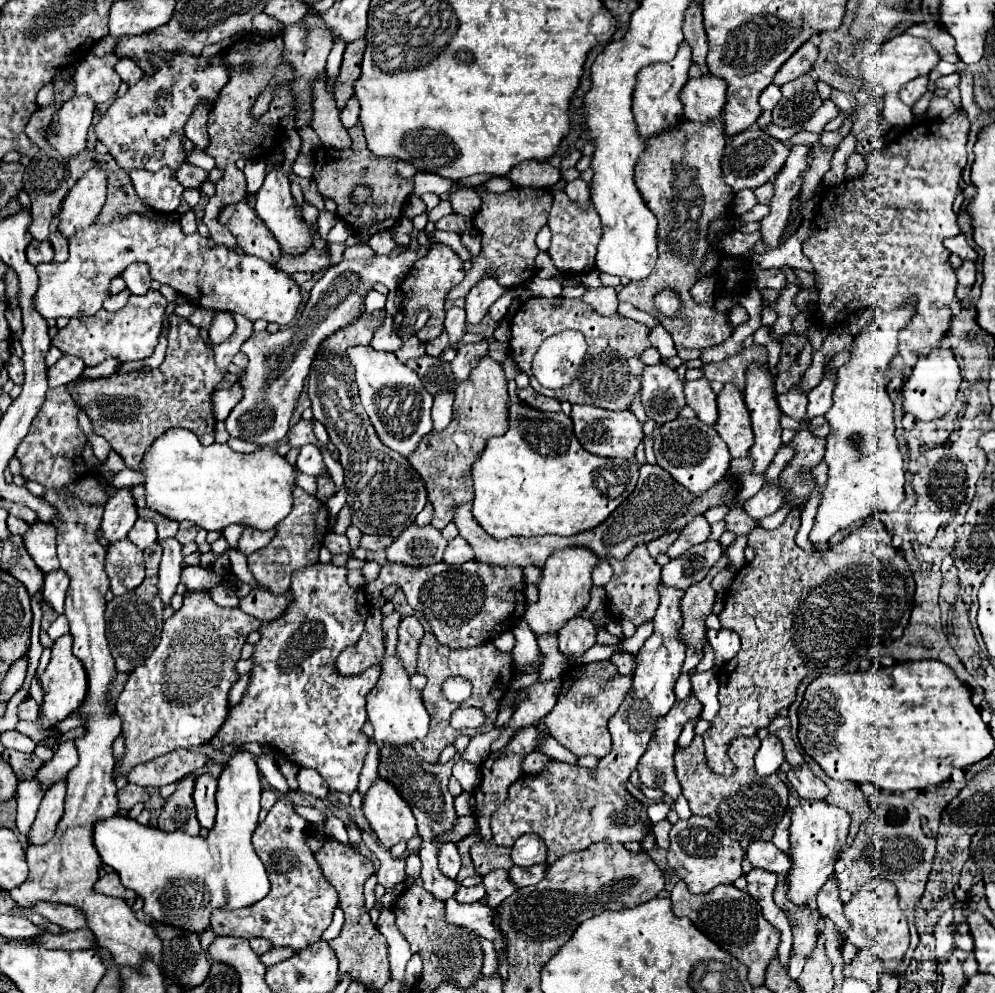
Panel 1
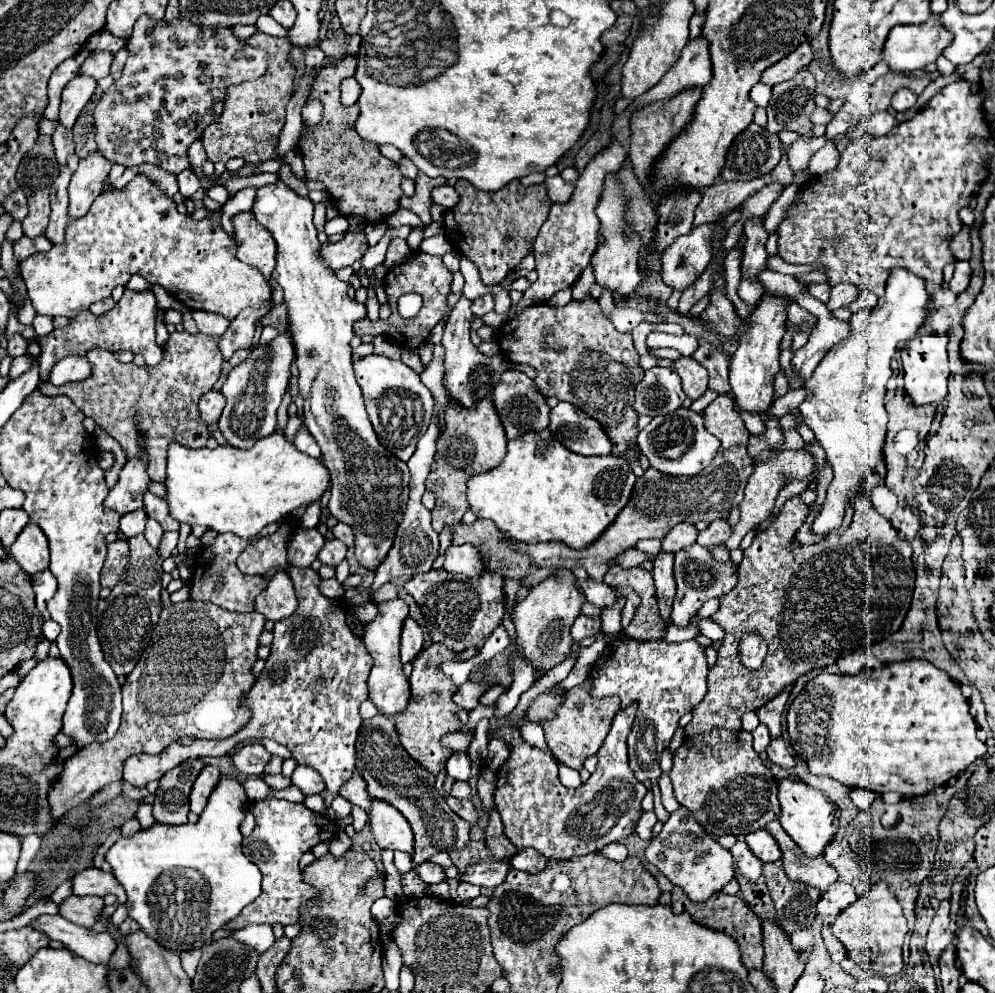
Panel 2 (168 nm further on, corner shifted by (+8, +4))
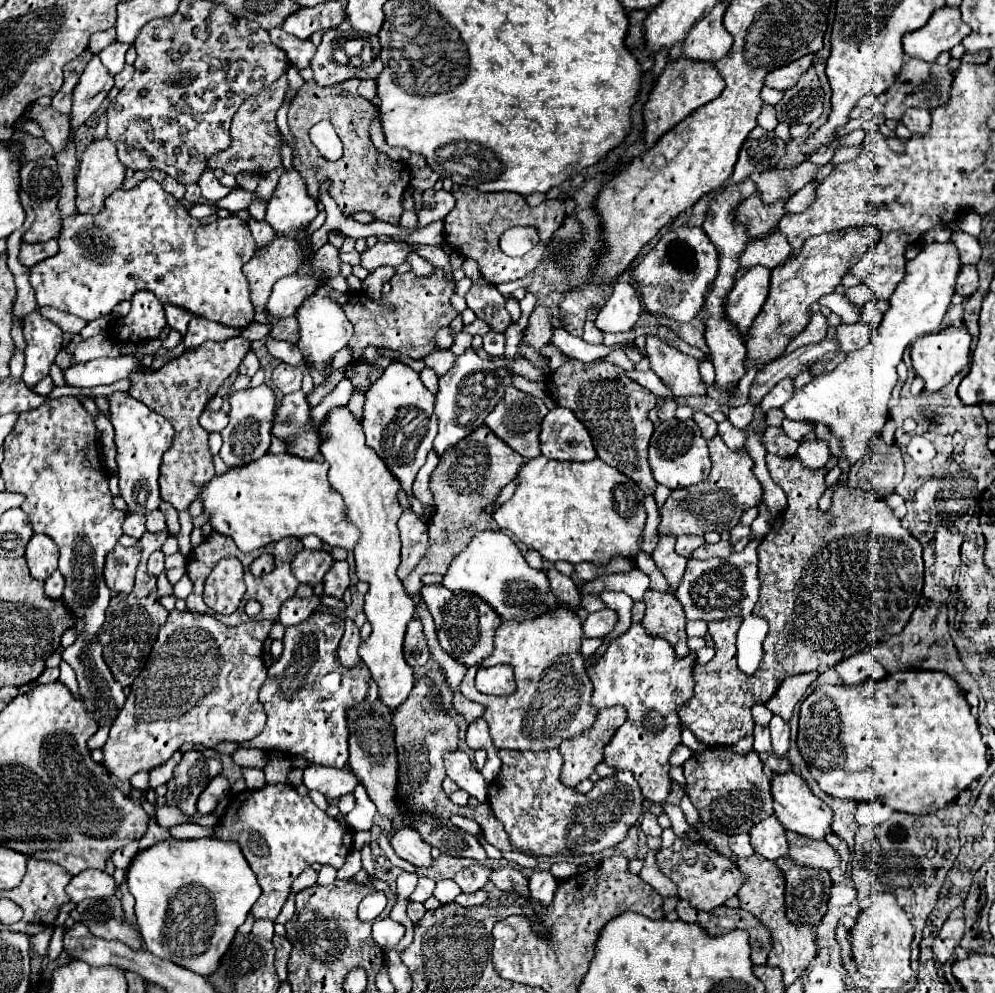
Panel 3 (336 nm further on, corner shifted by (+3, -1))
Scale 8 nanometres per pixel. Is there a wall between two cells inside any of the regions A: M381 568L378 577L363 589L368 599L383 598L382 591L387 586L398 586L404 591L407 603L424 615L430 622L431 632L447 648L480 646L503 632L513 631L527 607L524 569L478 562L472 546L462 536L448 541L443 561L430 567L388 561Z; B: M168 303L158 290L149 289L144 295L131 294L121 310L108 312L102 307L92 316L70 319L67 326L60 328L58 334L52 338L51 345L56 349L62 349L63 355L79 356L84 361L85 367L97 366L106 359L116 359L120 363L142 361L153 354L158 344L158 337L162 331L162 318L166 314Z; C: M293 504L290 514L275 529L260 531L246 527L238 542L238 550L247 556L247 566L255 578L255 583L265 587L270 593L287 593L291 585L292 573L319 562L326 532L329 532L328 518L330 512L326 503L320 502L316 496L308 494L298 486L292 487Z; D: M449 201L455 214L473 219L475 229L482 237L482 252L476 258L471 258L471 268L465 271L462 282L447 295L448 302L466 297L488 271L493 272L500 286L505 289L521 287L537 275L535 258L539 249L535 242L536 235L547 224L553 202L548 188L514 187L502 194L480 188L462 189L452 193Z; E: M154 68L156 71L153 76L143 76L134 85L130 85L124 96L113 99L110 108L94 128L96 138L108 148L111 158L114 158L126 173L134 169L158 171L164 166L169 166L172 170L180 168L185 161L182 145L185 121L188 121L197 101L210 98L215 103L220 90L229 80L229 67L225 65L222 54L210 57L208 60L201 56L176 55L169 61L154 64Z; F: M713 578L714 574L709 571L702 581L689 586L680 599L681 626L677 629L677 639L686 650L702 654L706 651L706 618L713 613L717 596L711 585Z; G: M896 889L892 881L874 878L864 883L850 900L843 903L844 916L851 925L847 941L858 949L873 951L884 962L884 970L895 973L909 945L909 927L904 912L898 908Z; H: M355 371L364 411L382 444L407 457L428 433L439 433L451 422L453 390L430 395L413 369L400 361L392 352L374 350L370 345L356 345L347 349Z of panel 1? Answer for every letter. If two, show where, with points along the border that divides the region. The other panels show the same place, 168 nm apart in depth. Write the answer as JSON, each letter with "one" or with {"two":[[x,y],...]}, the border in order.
{"A":{"two":[[473,559],[457,564],[443,561]]},"B":"one","C":{"two":[[275,529],[275,534],[263,547],[252,551],[247,556]]},"D":{"two":[[476,190],[481,197],[481,204],[473,219]]},"E":"one","F":"one","G":"one","H":{"two":[[433,395],[430,409],[431,432]]}}

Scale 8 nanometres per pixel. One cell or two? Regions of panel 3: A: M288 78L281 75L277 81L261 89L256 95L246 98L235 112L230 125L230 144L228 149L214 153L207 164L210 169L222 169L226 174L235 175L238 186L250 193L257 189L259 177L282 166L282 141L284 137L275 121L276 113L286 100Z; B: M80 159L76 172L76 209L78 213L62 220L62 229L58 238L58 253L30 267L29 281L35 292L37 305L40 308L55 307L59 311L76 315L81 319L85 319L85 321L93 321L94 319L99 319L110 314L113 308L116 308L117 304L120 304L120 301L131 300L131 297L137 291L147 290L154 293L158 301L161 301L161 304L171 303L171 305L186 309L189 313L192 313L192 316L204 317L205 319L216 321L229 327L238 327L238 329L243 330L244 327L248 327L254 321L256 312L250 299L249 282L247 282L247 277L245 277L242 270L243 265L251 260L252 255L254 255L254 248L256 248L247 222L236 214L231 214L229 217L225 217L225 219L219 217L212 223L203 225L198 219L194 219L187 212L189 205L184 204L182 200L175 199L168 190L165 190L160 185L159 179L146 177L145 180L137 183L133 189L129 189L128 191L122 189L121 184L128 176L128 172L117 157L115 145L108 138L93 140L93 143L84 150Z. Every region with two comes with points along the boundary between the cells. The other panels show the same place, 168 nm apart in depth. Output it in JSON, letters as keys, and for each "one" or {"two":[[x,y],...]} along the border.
{"A":{"two":[[235,175],[243,170],[250,170],[260,175]]},"B":{"two":[[120,188],[117,188],[104,201],[103,207],[95,214],[78,213]]}}

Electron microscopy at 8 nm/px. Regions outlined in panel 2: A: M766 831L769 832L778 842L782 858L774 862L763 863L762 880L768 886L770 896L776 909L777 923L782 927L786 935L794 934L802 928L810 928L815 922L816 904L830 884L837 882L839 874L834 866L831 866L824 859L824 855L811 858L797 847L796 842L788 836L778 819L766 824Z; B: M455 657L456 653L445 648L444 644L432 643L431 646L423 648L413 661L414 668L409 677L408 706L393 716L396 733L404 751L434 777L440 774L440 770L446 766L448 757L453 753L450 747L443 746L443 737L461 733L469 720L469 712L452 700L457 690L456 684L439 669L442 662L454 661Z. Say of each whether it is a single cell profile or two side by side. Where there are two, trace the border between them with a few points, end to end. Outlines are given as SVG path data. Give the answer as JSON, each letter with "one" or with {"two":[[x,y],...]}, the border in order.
{"A":{"two":[[781,858],[783,870],[791,879],[806,883],[821,892]]},"B":"one"}

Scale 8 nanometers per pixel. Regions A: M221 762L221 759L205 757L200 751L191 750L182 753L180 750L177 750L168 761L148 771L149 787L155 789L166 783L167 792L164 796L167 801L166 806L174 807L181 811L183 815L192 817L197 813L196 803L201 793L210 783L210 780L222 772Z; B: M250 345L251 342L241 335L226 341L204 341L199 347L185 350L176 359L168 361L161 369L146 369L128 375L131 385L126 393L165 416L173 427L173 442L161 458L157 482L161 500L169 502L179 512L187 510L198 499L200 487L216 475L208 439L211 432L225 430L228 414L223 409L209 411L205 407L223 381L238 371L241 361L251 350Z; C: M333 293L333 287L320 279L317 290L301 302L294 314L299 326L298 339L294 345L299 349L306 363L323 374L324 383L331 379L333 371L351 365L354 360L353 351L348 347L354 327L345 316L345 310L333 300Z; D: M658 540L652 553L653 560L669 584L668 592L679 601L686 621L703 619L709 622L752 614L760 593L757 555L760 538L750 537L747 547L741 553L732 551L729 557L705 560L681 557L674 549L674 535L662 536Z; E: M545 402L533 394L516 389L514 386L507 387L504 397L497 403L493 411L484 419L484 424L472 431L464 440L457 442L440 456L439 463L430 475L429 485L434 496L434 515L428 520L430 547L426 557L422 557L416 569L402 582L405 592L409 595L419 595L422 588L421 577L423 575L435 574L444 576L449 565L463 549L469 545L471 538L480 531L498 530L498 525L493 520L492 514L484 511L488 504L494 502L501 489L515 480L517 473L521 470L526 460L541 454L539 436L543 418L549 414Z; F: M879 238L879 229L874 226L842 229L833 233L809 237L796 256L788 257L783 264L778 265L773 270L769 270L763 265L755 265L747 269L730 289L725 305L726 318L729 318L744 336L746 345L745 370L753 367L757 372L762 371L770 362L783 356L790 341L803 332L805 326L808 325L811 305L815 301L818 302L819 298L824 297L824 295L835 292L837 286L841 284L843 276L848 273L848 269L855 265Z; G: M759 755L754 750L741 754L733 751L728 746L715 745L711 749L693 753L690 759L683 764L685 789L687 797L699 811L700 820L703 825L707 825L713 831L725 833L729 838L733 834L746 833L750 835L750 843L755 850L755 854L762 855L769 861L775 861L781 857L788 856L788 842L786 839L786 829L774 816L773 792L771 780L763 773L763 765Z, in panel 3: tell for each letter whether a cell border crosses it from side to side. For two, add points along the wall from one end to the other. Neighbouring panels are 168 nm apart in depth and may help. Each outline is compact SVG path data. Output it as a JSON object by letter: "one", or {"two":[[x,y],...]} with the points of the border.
{"A":{"two":[[184,753],[174,766],[172,775],[167,783]]},"B":{"two":[[205,409],[199,416],[199,423],[202,428],[210,433]]},"C":{"two":[[347,346],[345,345],[332,357],[330,367],[333,370]]},"D":{"two":[[687,558],[682,577],[674,596]]},"E":{"two":[[484,424],[506,444],[516,450],[525,460]]},"F":{"two":[[771,270],[766,298],[760,311],[750,324],[746,336]]},"G":{"two":[[773,816],[758,821],[748,833]]}}

